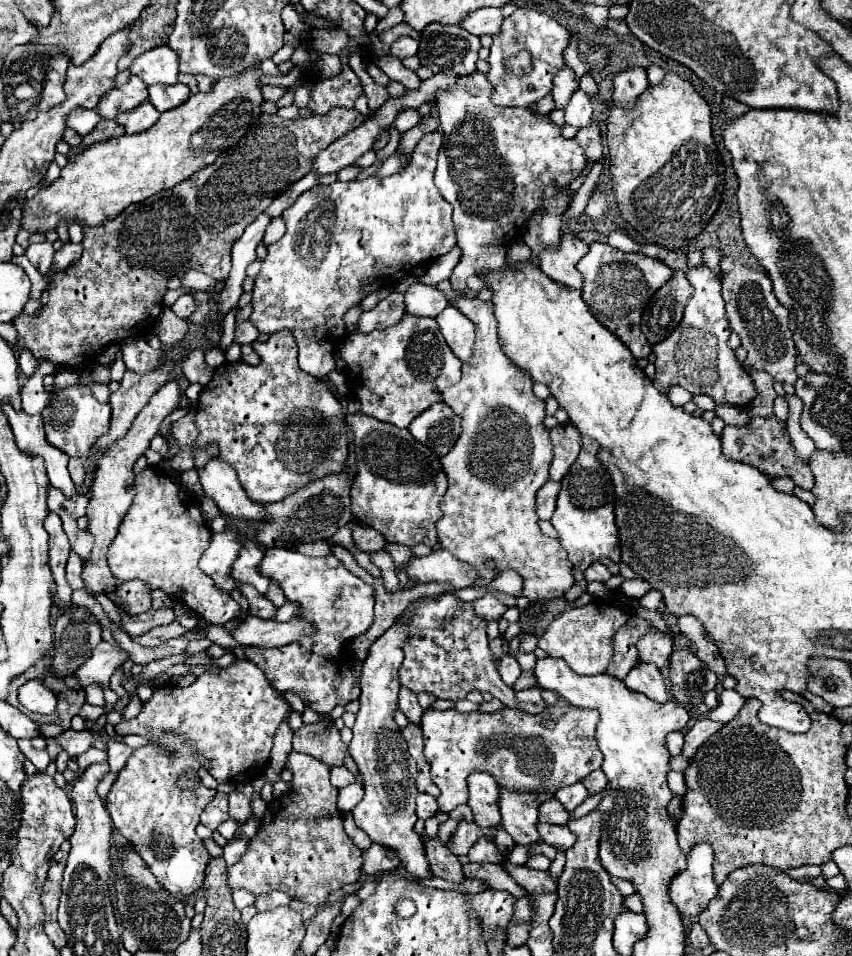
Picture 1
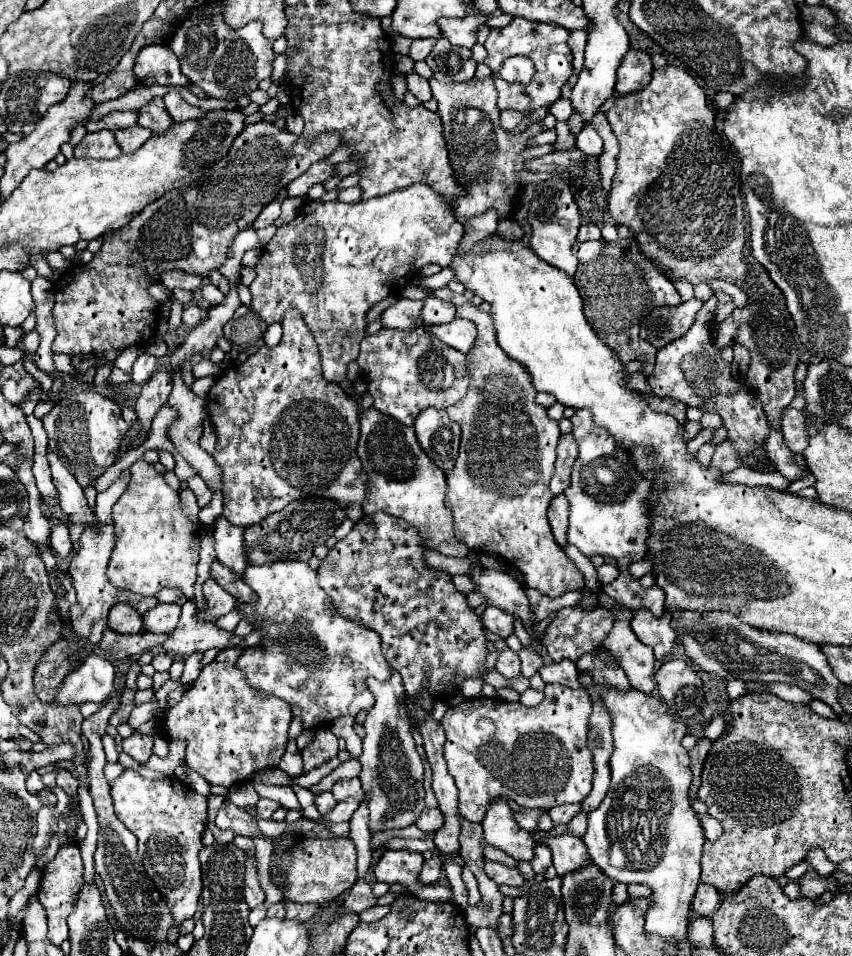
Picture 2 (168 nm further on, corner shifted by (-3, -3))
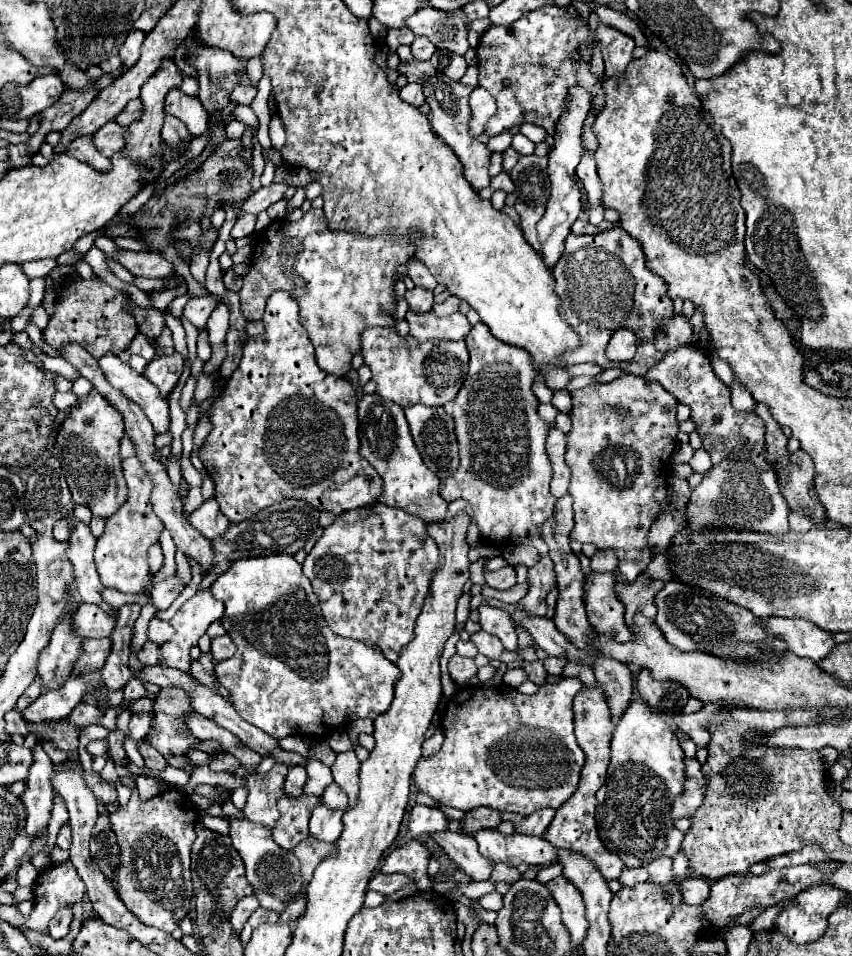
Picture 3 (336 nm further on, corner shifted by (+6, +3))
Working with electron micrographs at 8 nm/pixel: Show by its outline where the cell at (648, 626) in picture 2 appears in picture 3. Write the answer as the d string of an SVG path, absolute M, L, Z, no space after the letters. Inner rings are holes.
M638 575L638 579L632 585L622 583L622 579L620 579L620 587L618 587L616 595L626 607L626 625L632 633L636 631L634 617L638 613L648 617L650 621L656 619L654 599L656 599L658 591L662 591L662 587L664 587L664 581L654 581L654 579L648 579L646 575Z

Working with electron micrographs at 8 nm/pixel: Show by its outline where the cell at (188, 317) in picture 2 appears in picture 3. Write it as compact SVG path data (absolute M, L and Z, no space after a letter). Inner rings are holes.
M198 297L198 299L190 299L184 307L184 317L198 329L206 327L206 321L210 317L210 313L214 311L218 299L216 297Z

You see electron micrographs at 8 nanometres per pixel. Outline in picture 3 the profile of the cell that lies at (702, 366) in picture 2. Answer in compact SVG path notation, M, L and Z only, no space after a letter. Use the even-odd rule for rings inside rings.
M692 345L664 353L644 379L660 383L680 403L692 409L692 421L704 441L704 449L712 455L712 471L692 491L688 503L688 523L692 527L750 527L750 531L784 533L788 531L790 507L780 493L776 471L766 459L764 423L754 411L738 411L730 403L728 385L712 371L710 361Z

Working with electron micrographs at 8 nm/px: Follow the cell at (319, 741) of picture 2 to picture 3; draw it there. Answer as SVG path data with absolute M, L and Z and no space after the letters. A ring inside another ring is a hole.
M312 755L306 757L306 773L308 773L308 781L304 785L304 795L318 795L320 797L324 793L324 789L332 783L330 767Z

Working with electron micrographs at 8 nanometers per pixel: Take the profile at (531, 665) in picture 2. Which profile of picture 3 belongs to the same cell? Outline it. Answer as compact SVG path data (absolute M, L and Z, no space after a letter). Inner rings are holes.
M540 659L536 661L522 661L520 667L528 673L528 679L534 681L536 685L544 685L544 679L546 679L546 671L544 671L544 665Z

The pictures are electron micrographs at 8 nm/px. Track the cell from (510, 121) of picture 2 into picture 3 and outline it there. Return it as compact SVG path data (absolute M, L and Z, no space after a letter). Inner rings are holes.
M476 87L470 95L470 105L474 109L472 115L472 135L480 135L488 123L488 119L494 115L496 111L496 103L492 99L492 95L488 95L488 91L484 91L482 87Z

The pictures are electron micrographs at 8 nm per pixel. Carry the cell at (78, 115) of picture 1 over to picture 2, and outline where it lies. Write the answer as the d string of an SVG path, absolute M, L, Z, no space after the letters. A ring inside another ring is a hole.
M137 109L131 111L113 111L109 115L105 115L101 121L89 121L87 123L87 131L101 131L101 129L109 129L109 131L117 131L121 127L133 127L137 125Z

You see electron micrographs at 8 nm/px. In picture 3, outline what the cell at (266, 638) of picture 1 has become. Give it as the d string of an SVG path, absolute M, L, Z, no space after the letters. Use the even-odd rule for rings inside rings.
M154 617L150 621L150 627L148 627L148 639L152 643L158 643L158 645L164 645L166 641L170 641L174 635L174 627L168 623L168 621L162 621L158 617Z

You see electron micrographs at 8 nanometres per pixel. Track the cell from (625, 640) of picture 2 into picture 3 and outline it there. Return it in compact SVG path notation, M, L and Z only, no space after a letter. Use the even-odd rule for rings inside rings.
M590 575L584 593L590 625L600 635L612 635L618 643L632 641L632 633L624 623L624 605L614 593L614 575Z

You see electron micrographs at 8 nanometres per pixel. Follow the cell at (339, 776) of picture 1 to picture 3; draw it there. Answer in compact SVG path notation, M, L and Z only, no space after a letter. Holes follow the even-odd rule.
M330 783L322 795L322 801L332 807L332 809L346 809L348 807L348 795L336 785L336 783Z

